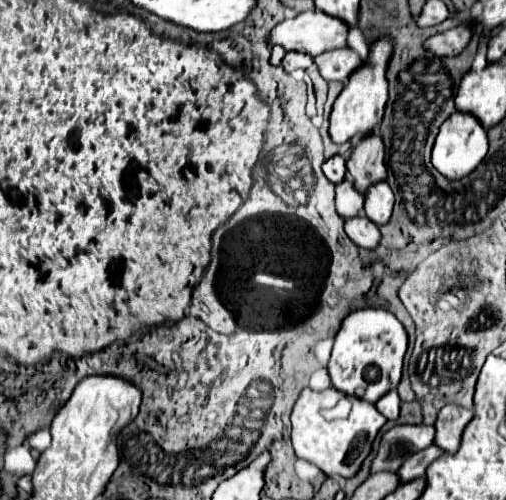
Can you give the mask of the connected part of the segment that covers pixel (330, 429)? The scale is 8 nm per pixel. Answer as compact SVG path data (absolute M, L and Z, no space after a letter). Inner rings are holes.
M305 388L293 408L291 414L291 440L297 458L303 458L307 462L313 462L325 476L343 476L343 478L353 478L363 460L369 456L373 440L377 438L379 430L387 422L387 418L369 402L351 398L353 408L347 420L325 420L321 416L323 408L333 408L337 402L317 402L317 394L309 388Z

